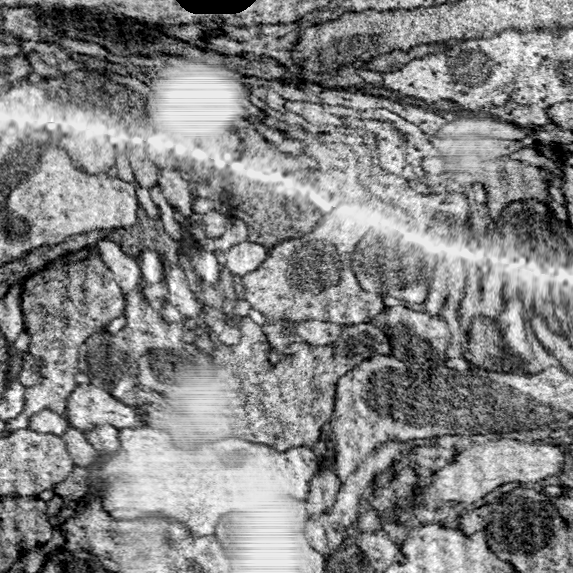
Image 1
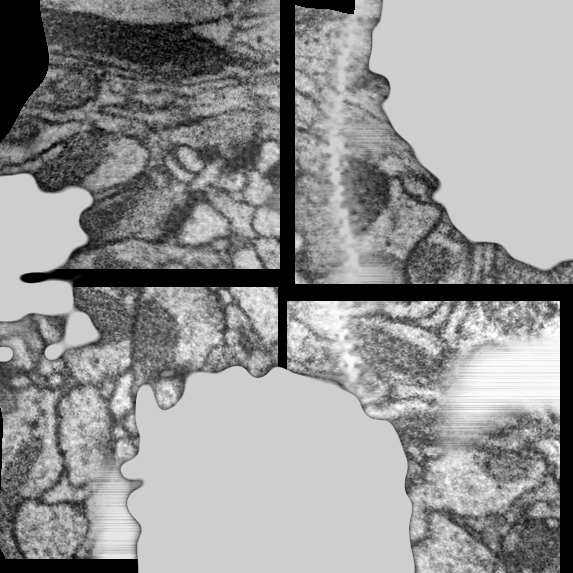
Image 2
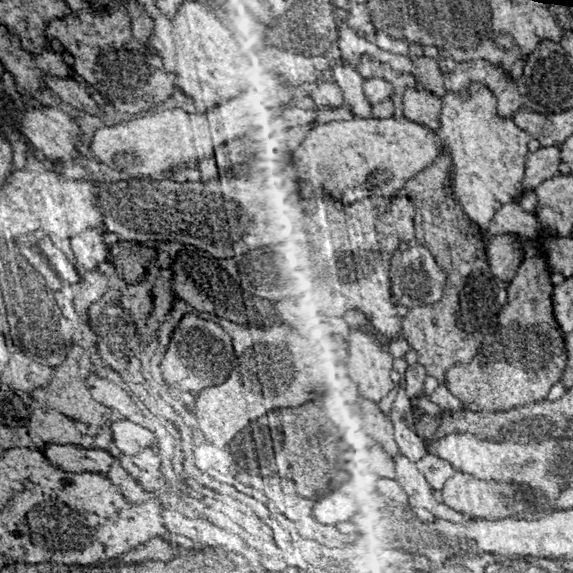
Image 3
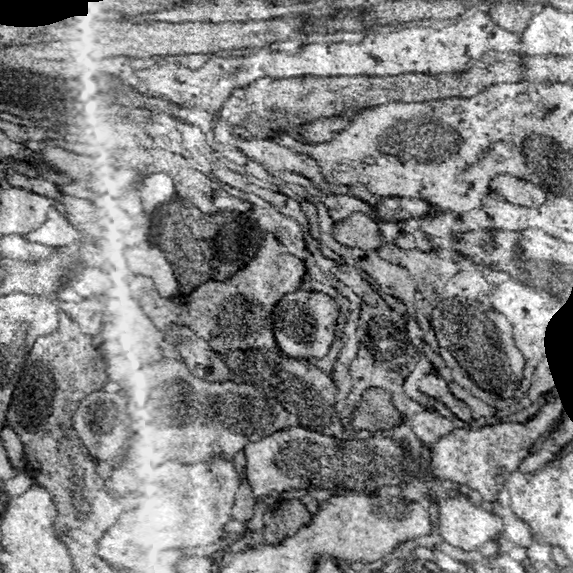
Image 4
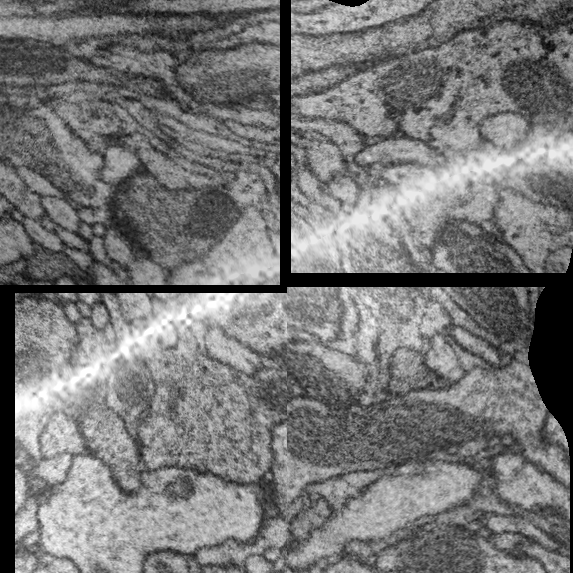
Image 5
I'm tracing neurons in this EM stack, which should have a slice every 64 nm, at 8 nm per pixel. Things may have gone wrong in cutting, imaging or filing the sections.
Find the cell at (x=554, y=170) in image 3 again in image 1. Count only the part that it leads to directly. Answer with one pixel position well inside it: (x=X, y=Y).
(x=76, y=487)

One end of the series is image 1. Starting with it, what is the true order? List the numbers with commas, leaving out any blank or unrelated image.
1, 5, 3, 4, 2

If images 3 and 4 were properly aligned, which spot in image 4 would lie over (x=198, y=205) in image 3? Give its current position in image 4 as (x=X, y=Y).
(x=326, y=473)

